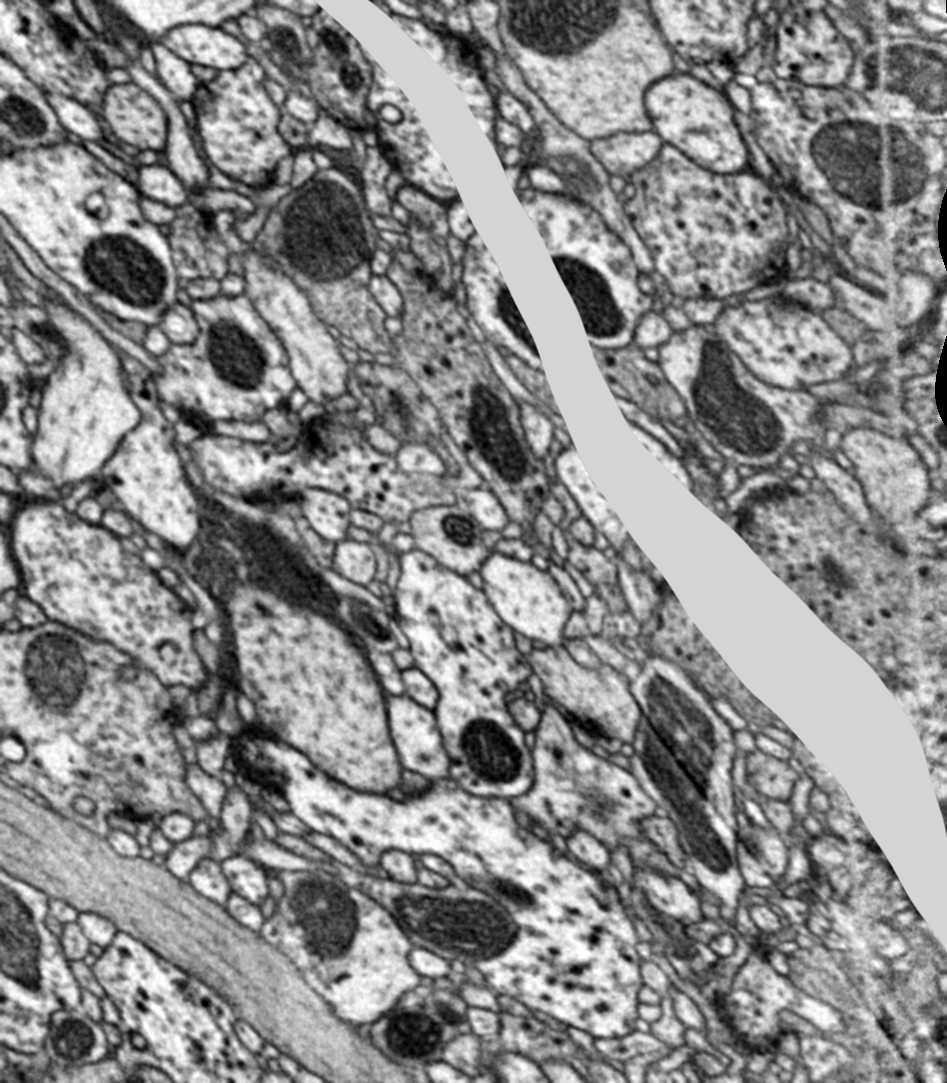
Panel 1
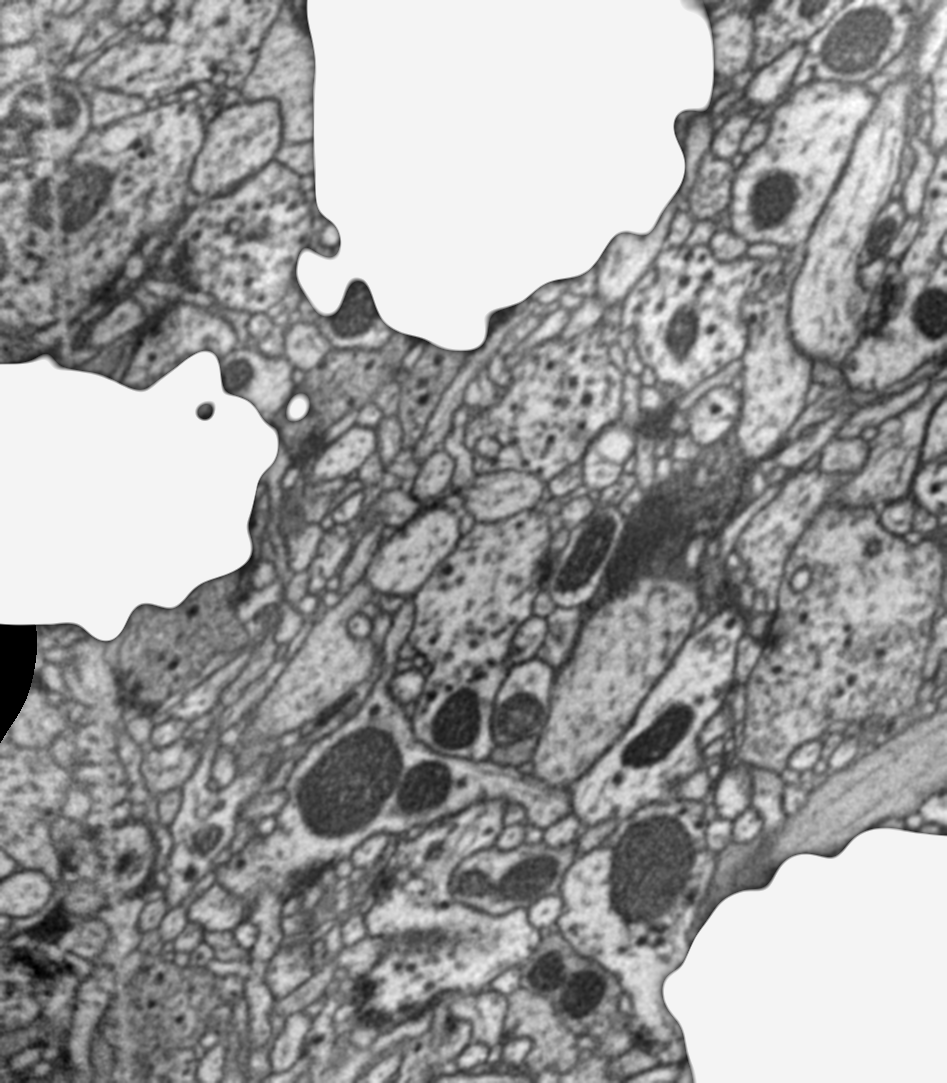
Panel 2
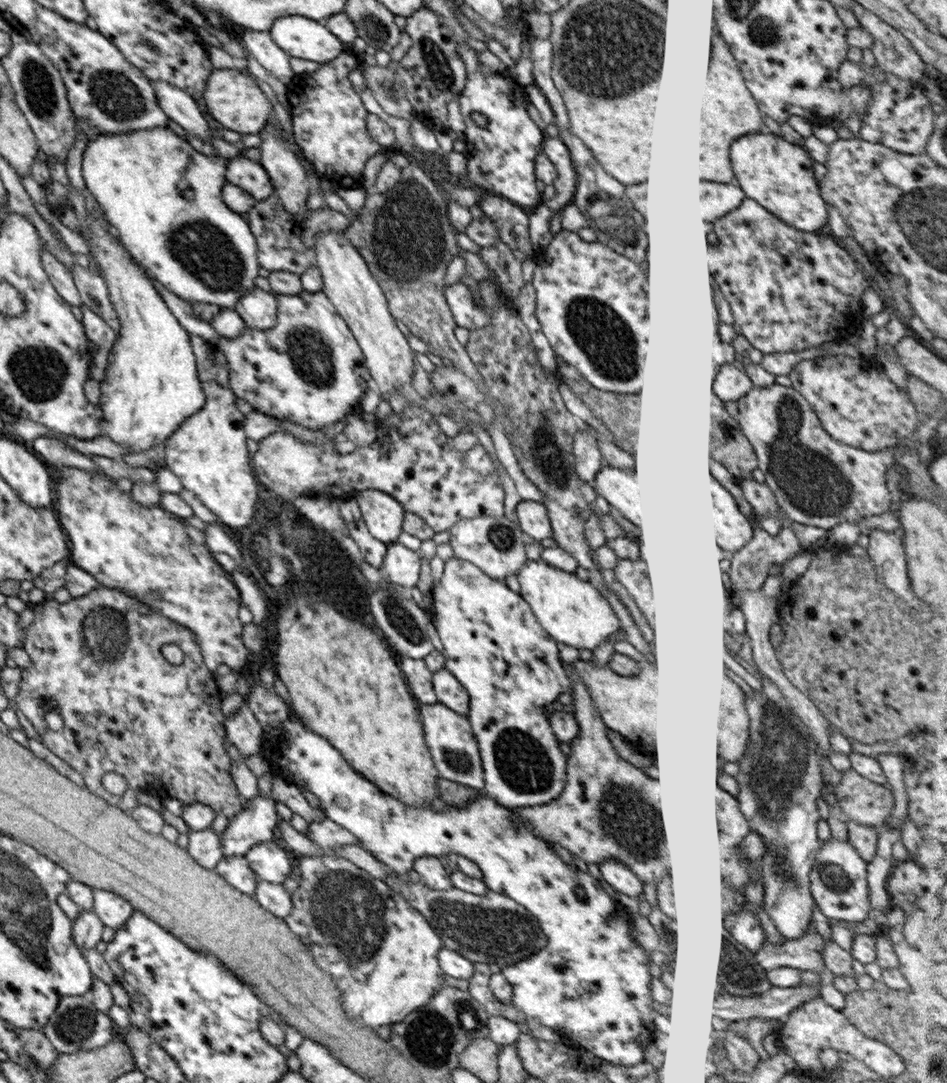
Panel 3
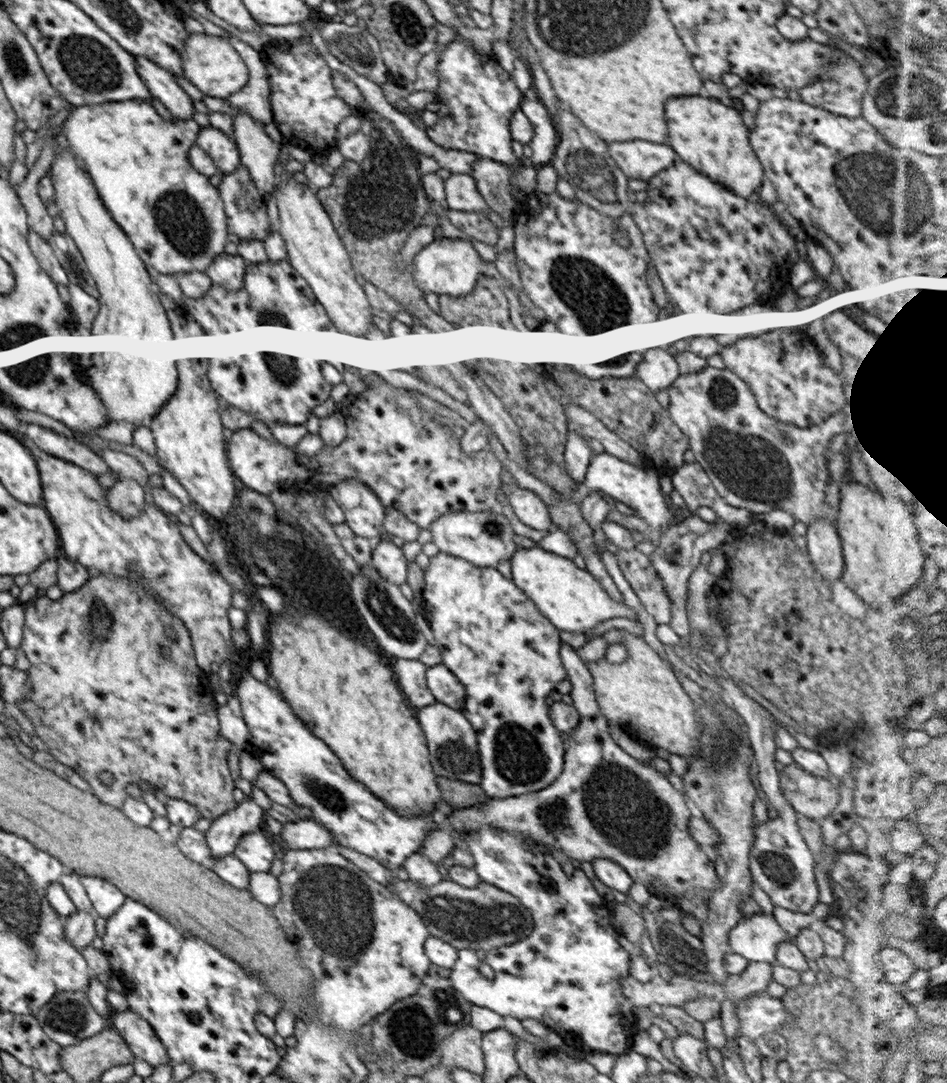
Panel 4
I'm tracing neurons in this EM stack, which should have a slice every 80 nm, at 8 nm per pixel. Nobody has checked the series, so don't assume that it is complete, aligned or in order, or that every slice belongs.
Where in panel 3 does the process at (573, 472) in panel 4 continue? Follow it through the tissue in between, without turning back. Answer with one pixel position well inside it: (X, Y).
(588, 458)

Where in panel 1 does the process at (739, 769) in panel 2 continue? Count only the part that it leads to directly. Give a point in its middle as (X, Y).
(249, 880)

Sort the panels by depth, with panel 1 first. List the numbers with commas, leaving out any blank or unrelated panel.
1, 3, 4, 2

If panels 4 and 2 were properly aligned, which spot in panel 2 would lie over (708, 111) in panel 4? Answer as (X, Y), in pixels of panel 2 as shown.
(242, 112)

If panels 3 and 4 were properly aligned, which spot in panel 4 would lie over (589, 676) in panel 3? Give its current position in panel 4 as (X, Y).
(586, 663)

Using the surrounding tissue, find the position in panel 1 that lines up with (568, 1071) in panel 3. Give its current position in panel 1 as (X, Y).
(557, 1053)

